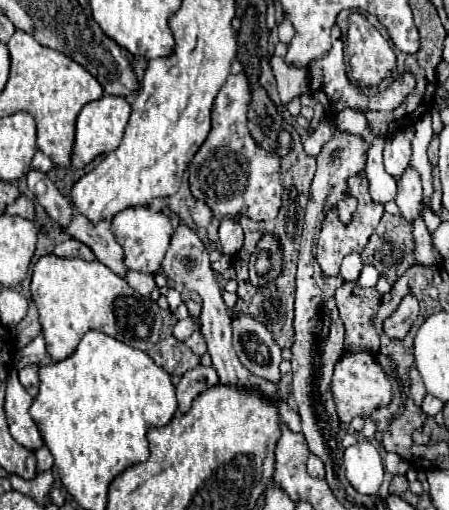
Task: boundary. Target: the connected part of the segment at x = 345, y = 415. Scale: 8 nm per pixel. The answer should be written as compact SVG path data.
M344 351L340 361L334 365L330 389L342 423L350 423L354 417L370 417L372 411L388 407L392 401L392 385L378 365L376 355L370 351Z

